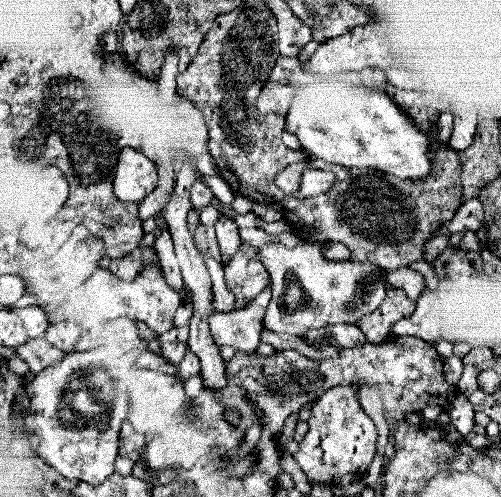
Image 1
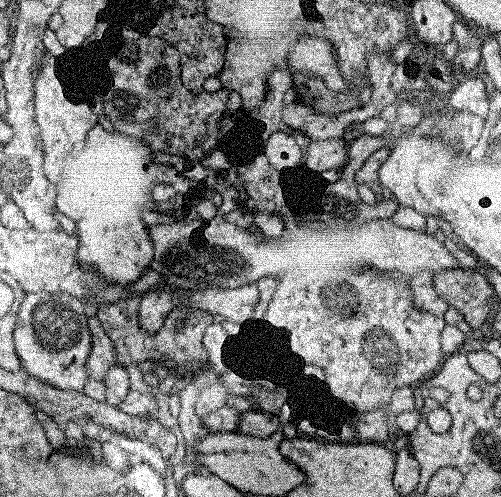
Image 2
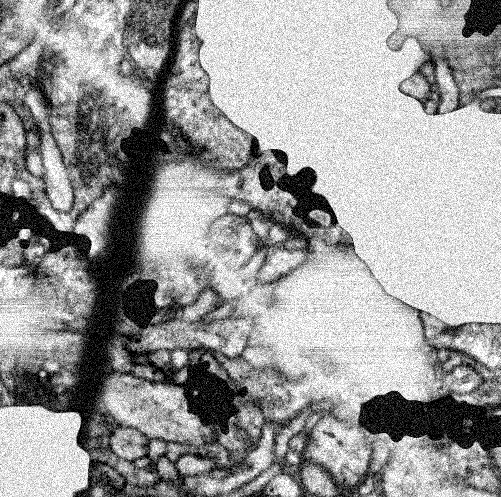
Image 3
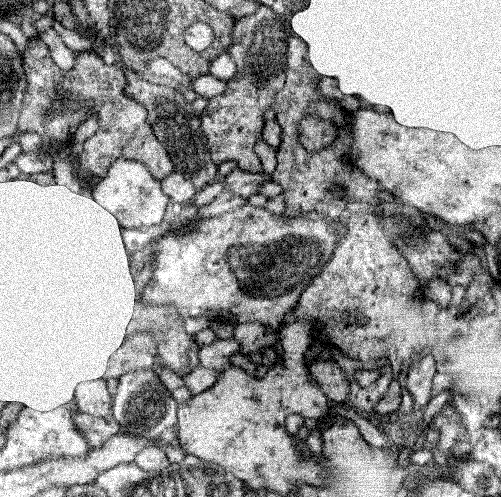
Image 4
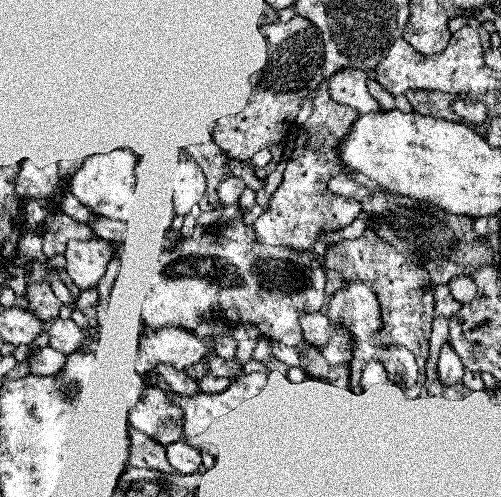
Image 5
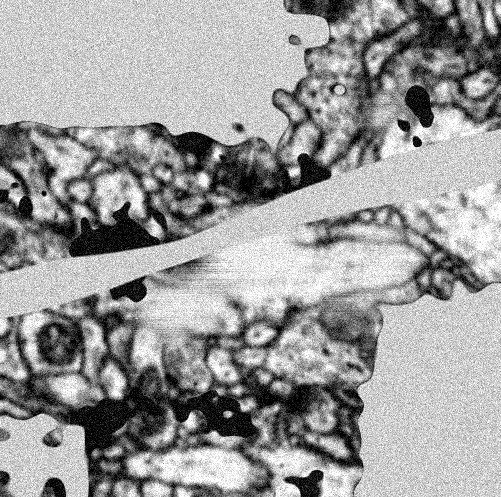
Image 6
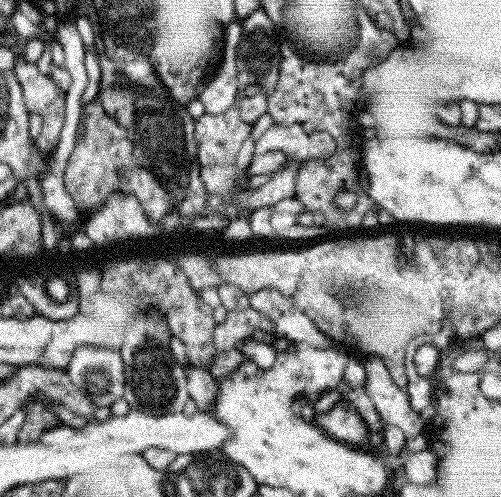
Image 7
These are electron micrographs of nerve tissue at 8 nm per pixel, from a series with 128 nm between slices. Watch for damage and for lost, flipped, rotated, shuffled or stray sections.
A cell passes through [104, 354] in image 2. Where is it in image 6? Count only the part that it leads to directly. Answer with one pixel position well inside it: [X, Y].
[91, 330]

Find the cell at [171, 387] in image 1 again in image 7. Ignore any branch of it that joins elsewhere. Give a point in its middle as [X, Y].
[278, 450]

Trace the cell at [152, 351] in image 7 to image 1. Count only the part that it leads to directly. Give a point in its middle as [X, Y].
[131, 446]

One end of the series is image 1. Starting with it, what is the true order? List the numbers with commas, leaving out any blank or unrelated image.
1, 3, 5, 4, 7, 6, 2

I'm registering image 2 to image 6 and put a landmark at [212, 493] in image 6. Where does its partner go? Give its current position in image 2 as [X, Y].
[207, 473]

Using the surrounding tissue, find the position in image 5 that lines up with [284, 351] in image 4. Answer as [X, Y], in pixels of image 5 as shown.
[308, 357]

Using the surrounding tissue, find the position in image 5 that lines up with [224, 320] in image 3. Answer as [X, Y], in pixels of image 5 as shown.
[265, 326]

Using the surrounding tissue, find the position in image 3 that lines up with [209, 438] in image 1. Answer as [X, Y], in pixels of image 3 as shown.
[194, 444]

